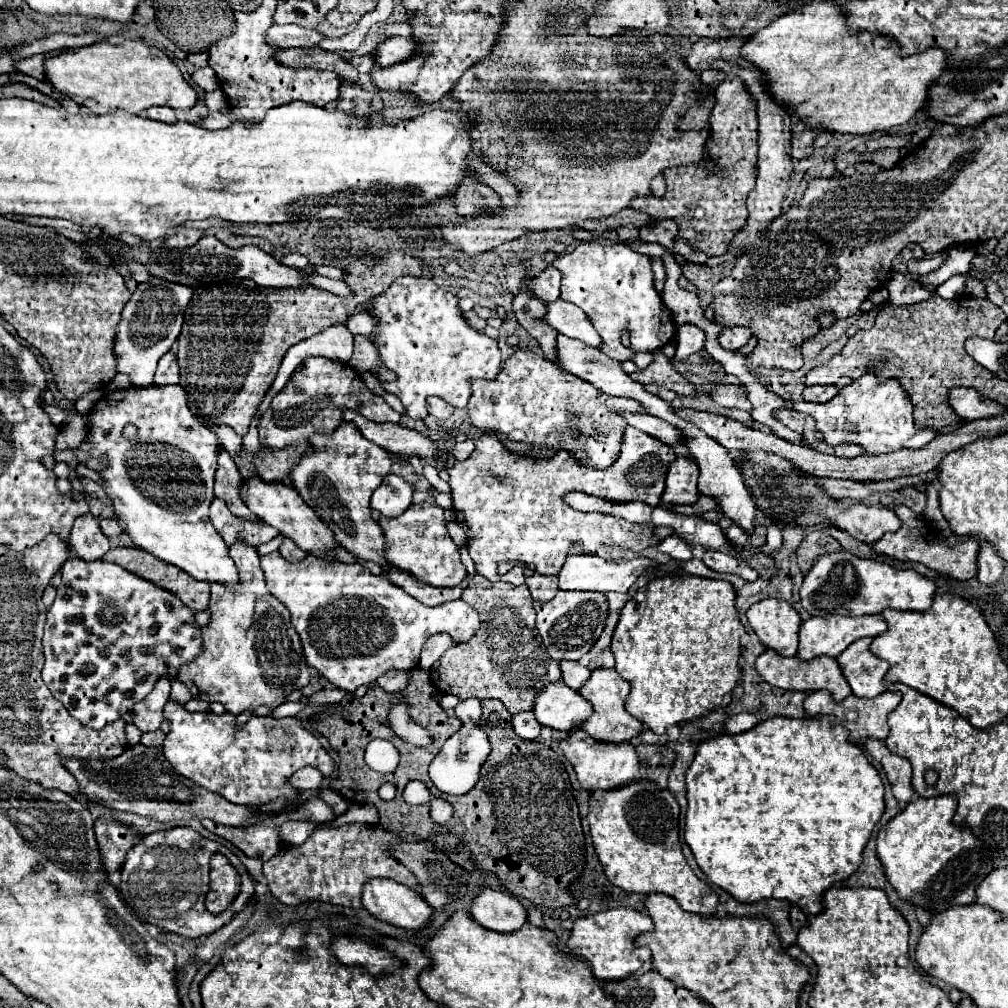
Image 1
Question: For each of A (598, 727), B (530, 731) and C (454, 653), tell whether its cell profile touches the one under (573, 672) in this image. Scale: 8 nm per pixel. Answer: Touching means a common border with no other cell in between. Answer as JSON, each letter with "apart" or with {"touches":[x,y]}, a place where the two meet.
{"A":{"touches":[585,680]},"B":"apart","C":{"touches":[560,670]}}

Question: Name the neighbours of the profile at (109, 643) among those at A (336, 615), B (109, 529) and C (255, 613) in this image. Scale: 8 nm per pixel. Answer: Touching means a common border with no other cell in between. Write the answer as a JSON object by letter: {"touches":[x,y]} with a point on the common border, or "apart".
{"A":"apart","B":"apart","C":{"touches":[194,657]}}

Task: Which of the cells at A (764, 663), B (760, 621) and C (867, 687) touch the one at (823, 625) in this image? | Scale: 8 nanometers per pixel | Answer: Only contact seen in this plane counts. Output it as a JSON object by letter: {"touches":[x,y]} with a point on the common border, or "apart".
{"A":{"touches":[814,657]},"B":{"touches":[797,638]},"C":{"touches":[853,642]}}

